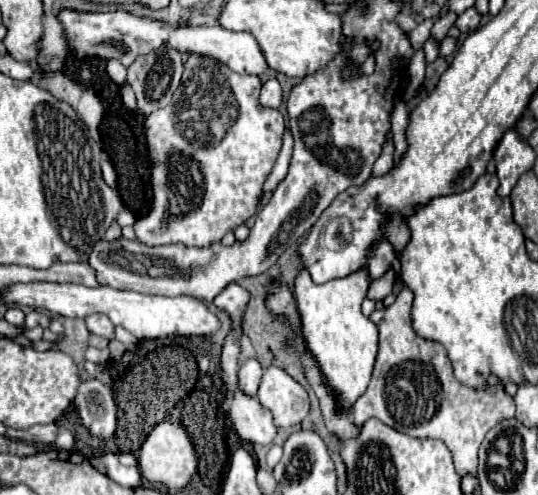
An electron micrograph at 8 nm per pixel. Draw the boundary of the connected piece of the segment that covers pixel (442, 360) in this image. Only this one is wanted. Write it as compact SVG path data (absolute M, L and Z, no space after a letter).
M404 288L390 308L370 314L380 332L378 356L370 386L352 408L352 420L360 426L368 418L378 418L386 426L414 438L442 440L452 452L456 472L460 476L476 474L478 448L490 428L506 418L514 418L514 398L504 392L496 378L490 378L488 390L472 390L456 382L444 346L424 340L412 330L412 300L412 290Z

